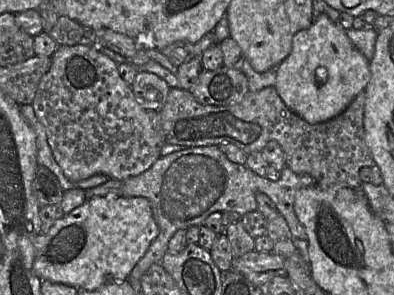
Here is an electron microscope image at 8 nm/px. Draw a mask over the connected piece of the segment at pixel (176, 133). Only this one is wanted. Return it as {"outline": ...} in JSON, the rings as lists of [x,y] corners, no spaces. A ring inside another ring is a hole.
{"outline":[[[273,86],[255,93],[248,92],[240,102],[228,106],[201,104],[195,99],[191,91],[175,87],[170,88],[166,102],[159,113],[165,134],[165,144],[196,147],[232,143],[248,155],[253,152],[262,152],[269,141],[276,141],[284,152],[286,166],[296,174],[310,175],[315,180],[316,185],[321,188],[349,187],[359,189],[362,183],[359,170],[362,167],[370,168],[375,165],[365,141],[364,107],[365,93],[361,92],[337,117],[323,123],[310,124],[285,105]]]}

